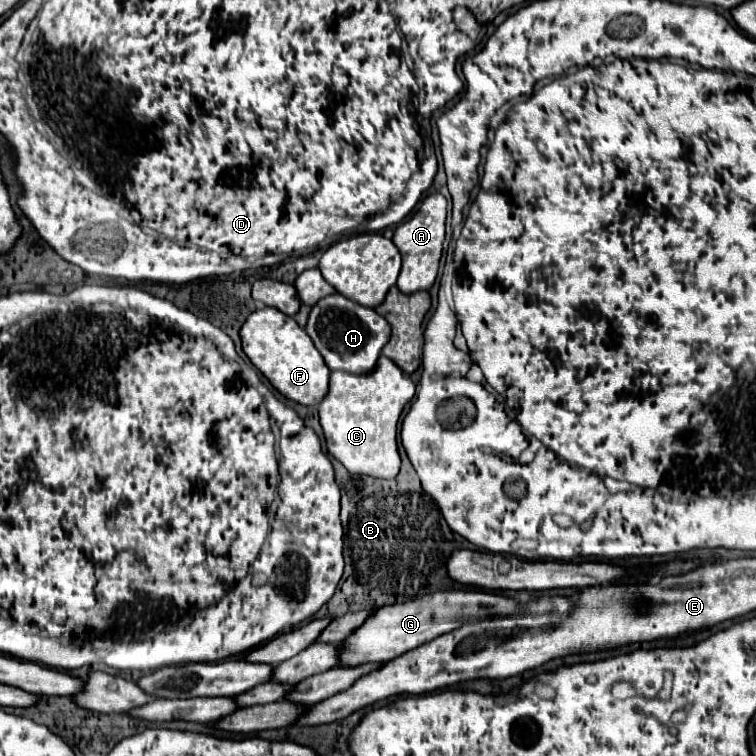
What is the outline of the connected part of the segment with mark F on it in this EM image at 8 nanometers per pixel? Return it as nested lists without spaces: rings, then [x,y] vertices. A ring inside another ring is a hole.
[[[257,309],[241,327],[241,343],[249,361],[267,377],[267,381],[287,399],[299,405],[319,405],[329,391],[329,367],[315,349],[311,337],[293,317],[277,309]]]

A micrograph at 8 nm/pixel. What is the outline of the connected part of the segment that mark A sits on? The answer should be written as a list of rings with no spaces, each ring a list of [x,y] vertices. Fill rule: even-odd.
[[[431,193],[421,201],[417,213],[397,227],[393,235],[393,243],[403,255],[403,267],[397,279],[397,287],[403,293],[411,295],[417,291],[429,291],[431,285],[435,283],[443,239],[445,239],[445,217],[447,217],[447,199],[441,193]]]

